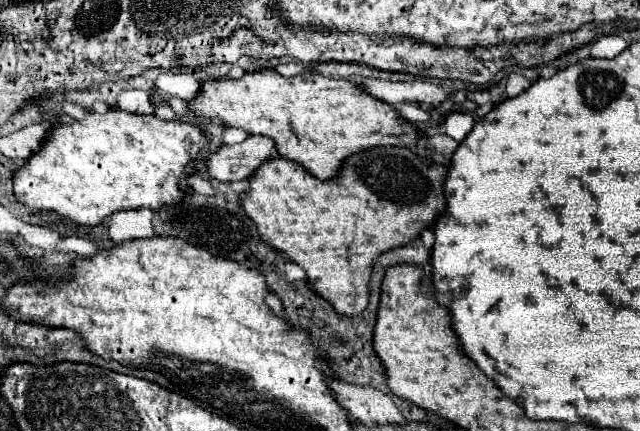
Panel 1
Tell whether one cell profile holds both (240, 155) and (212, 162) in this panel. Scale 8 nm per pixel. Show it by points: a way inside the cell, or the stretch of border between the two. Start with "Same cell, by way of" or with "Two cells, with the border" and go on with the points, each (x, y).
Same cell, by way of (223, 155)

